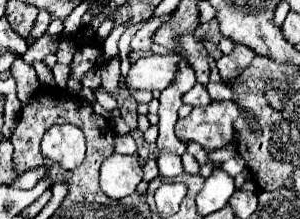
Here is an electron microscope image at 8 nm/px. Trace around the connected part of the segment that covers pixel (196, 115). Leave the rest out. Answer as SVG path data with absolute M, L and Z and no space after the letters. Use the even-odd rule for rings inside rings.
M213 101L205 107L193 107L185 119L175 125L175 135L183 143L199 143L205 151L221 149L233 140L233 123L241 109L235 101Z

